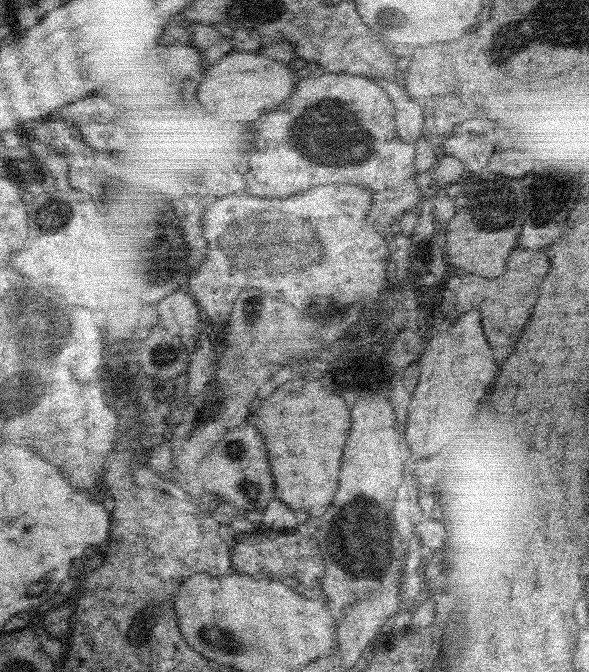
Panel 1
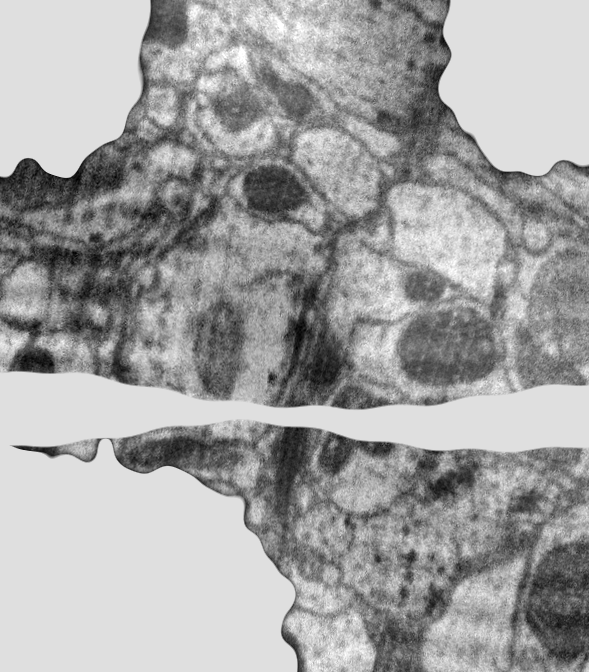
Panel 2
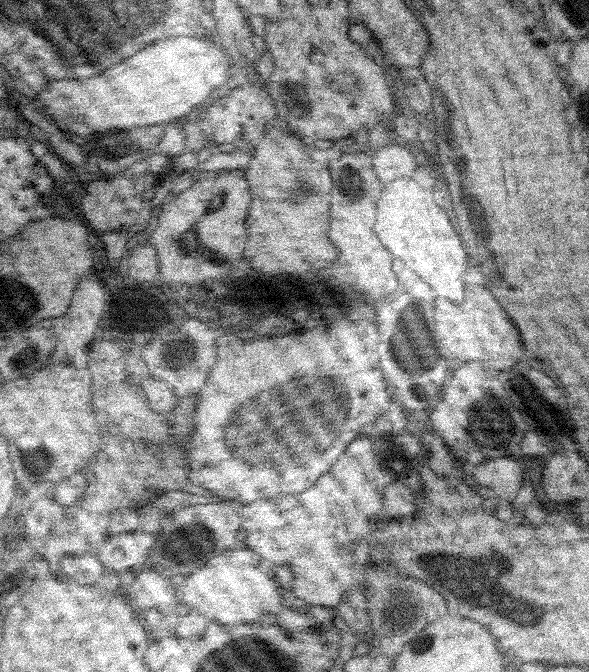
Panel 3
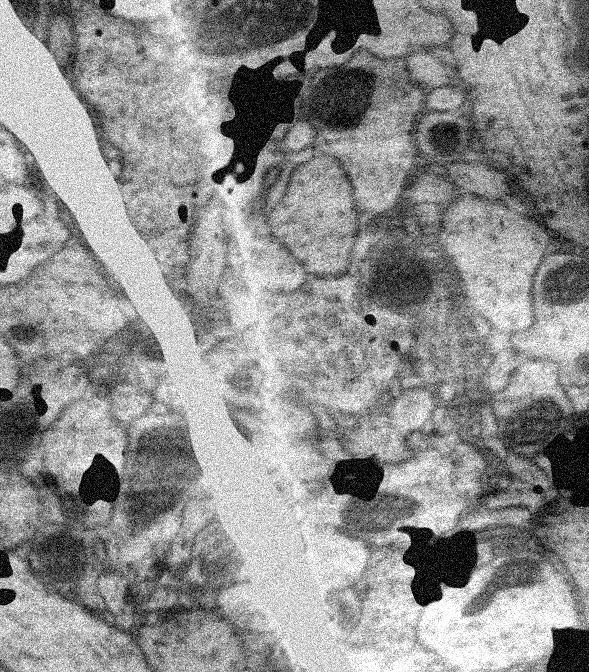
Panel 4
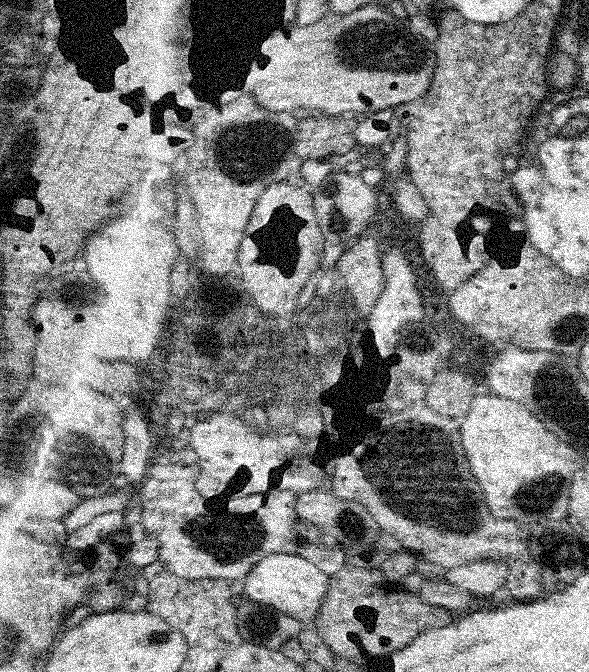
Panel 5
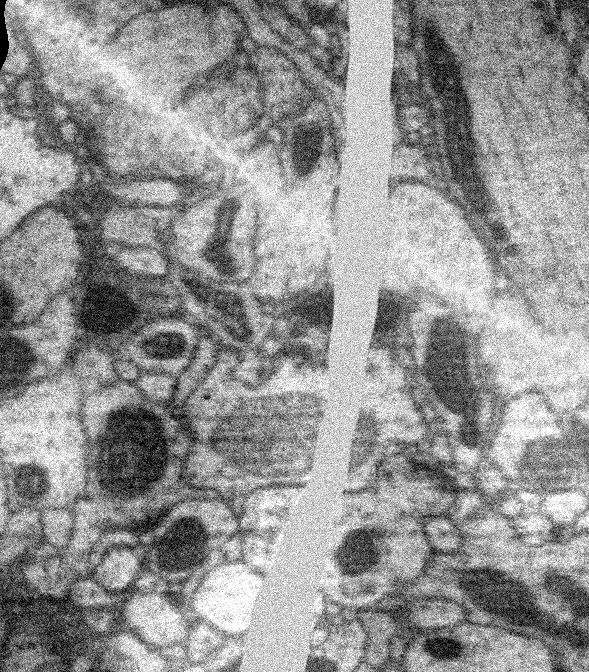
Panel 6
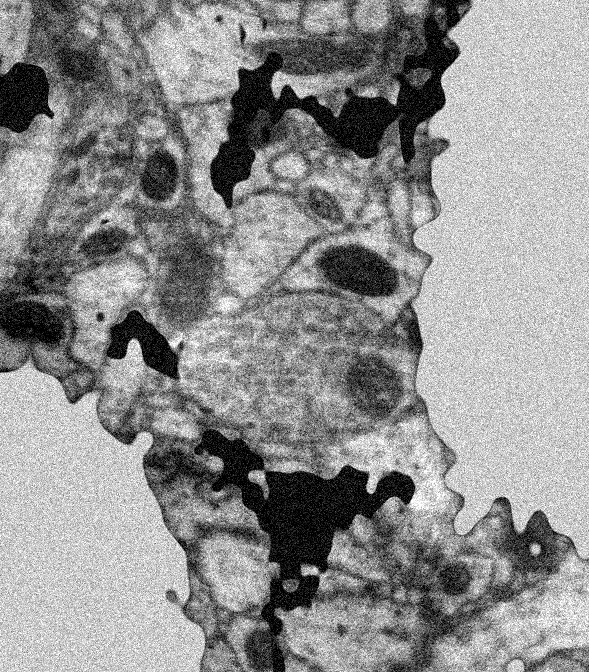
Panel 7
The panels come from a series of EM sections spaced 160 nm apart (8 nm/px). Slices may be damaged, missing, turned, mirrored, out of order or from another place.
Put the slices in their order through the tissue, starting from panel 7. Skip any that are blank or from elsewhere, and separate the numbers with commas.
7, 4, 5, 1, 6, 3, 2

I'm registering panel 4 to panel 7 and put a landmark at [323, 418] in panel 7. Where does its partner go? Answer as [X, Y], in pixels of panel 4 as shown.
[297, 403]

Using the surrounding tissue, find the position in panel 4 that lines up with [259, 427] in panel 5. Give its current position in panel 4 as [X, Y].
[350, 382]

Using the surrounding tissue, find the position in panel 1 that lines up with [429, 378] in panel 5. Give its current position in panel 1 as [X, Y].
[148, 322]

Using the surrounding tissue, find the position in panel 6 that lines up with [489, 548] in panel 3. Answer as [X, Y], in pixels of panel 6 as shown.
[534, 571]

